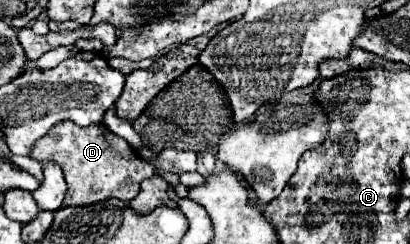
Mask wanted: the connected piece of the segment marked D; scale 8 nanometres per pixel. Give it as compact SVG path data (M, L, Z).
M60 122L36 142L32 158L60 164L68 184L64 206L88 206L112 196L130 202L140 192L140 182L154 174L154 168L140 160L138 152L122 138L114 136L104 124L80 128L74 122Z

